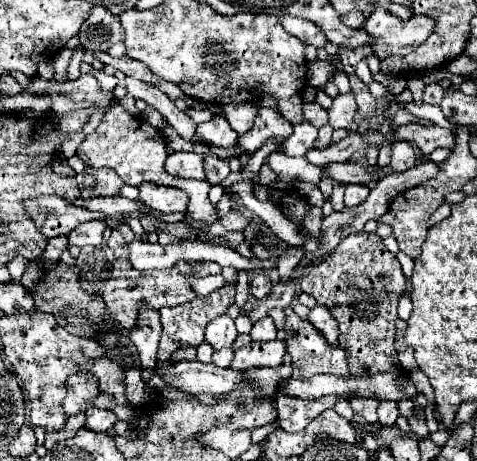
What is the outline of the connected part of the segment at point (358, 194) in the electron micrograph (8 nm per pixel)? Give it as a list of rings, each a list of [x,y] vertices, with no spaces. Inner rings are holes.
[[[348,184],[346,186],[346,196],[344,196],[344,204],[346,208],[354,208],[358,204],[362,204],[370,194],[370,188],[366,184]]]

